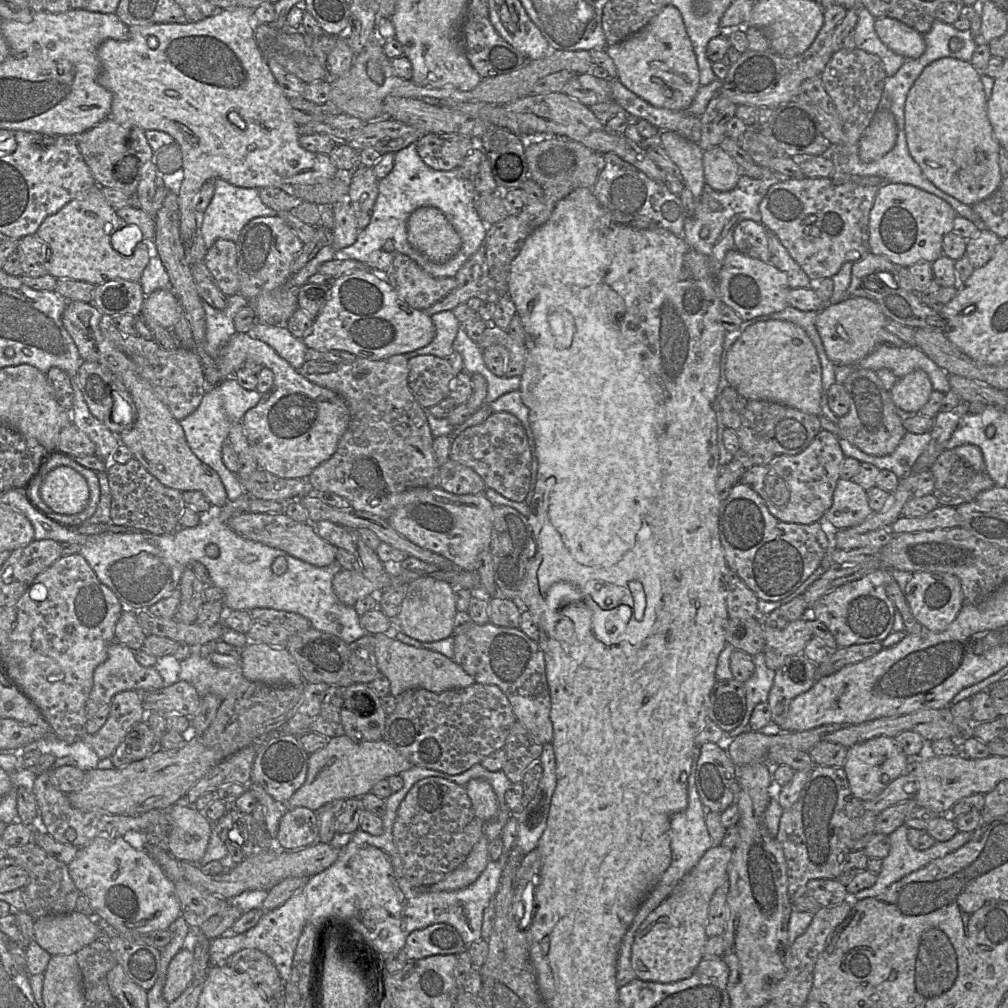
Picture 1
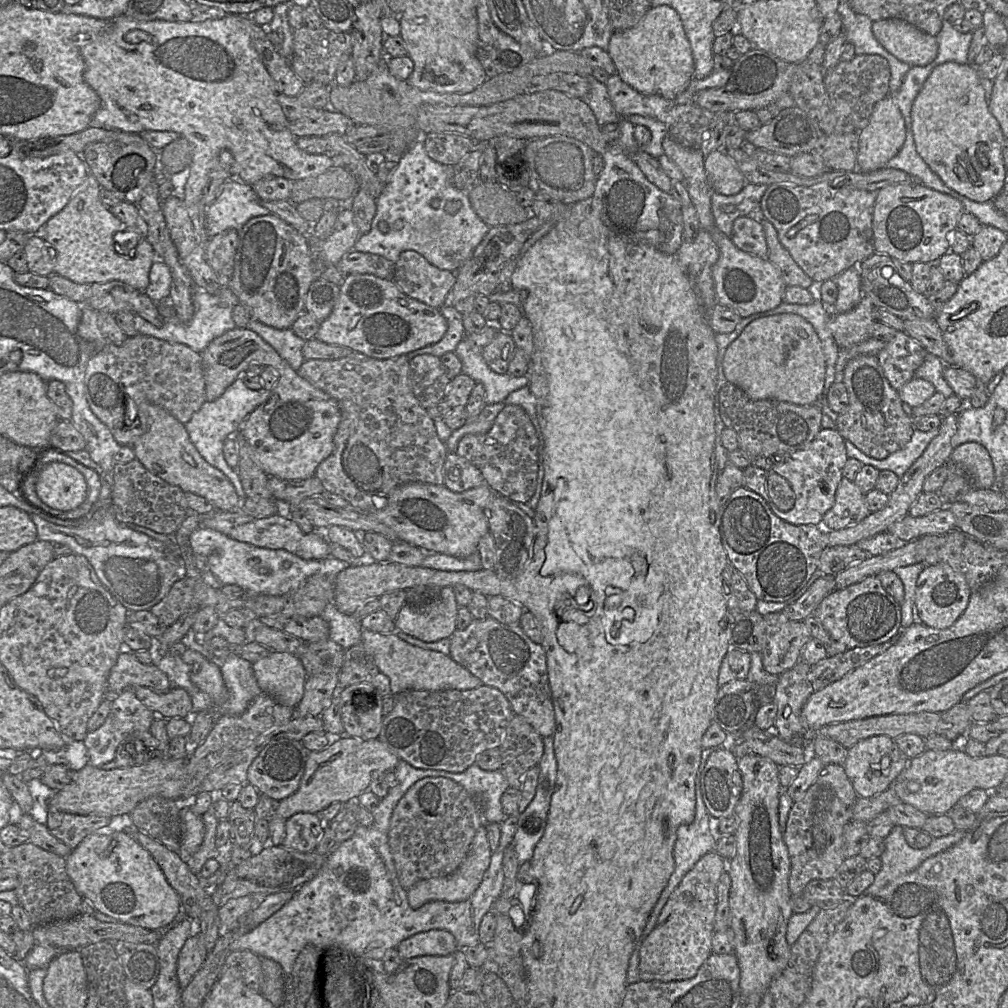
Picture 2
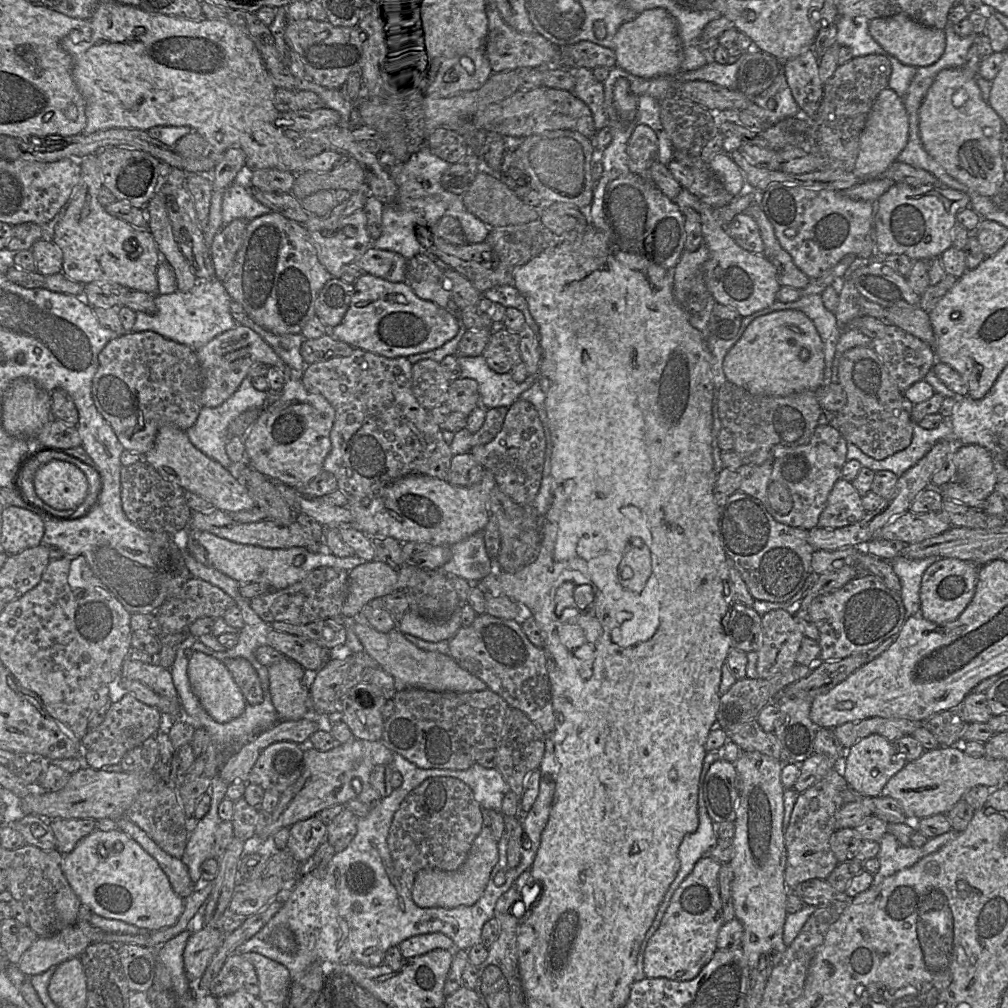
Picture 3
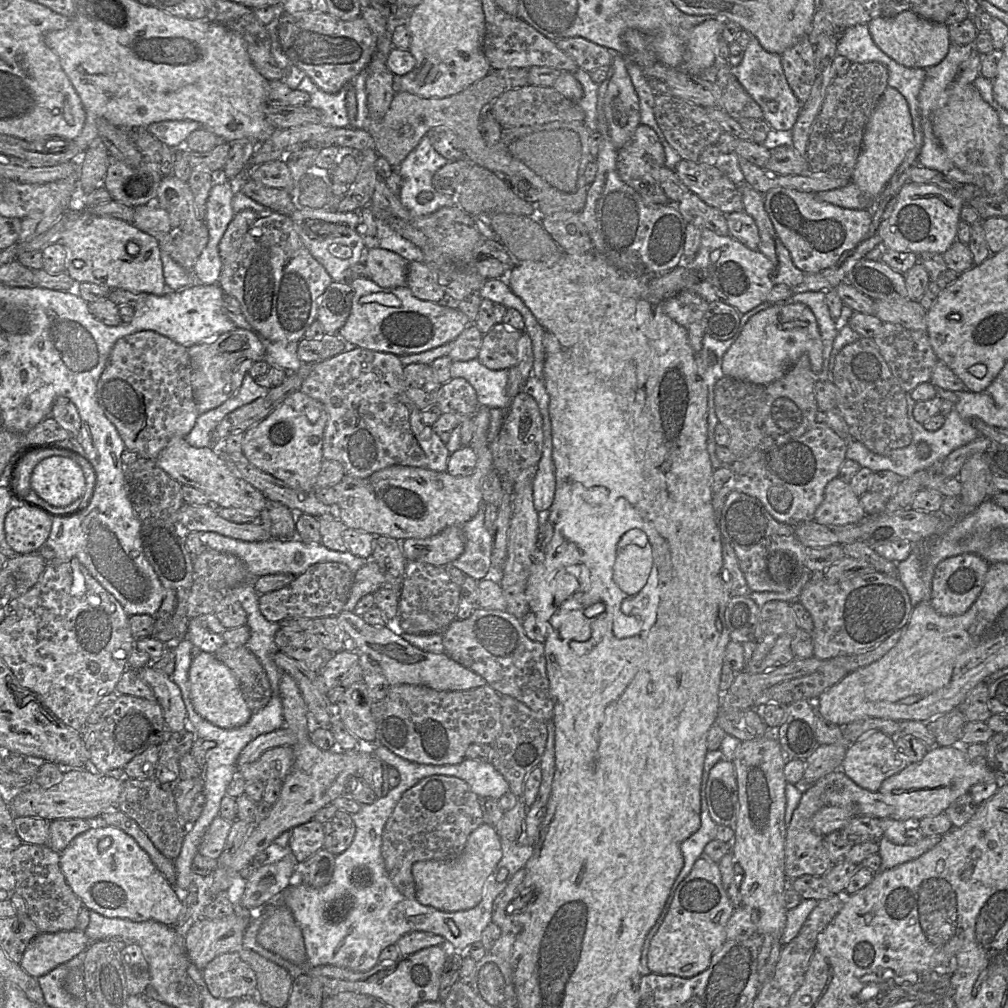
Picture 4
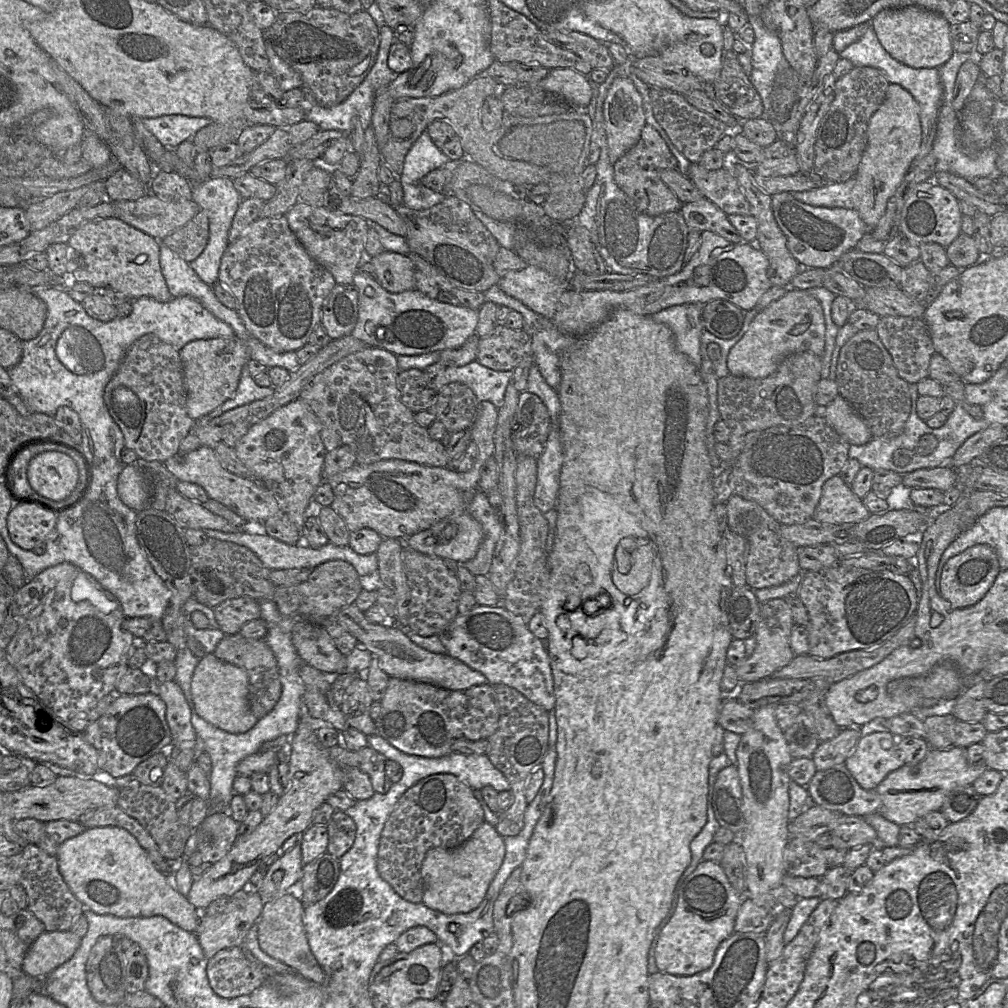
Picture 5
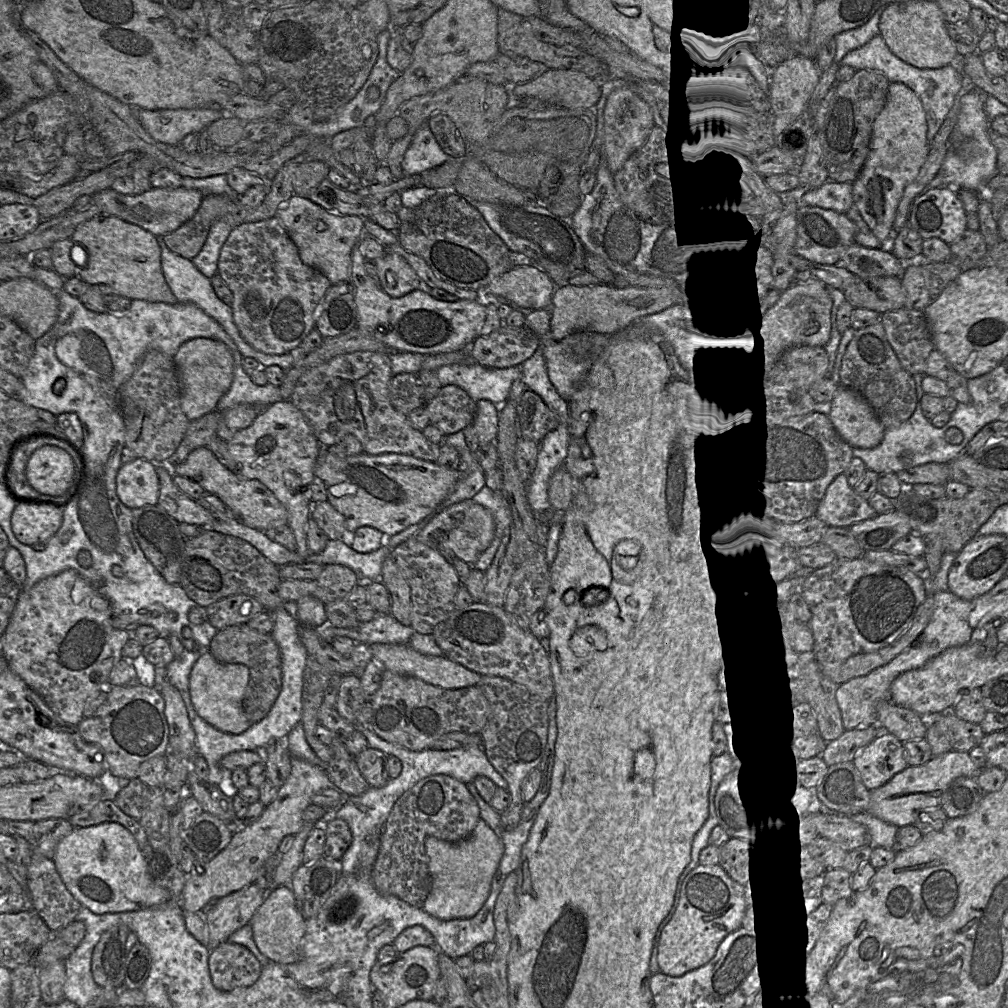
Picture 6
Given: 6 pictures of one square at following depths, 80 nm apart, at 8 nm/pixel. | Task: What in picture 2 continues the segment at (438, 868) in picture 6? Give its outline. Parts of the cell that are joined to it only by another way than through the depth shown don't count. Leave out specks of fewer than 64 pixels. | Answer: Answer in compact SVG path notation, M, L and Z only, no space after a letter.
M483 825L476 833L464 861L454 873L445 877L420 880L410 887L407 892L410 907L418 909L432 901L462 902L467 900L479 887L489 867L492 853L487 838L487 829Z

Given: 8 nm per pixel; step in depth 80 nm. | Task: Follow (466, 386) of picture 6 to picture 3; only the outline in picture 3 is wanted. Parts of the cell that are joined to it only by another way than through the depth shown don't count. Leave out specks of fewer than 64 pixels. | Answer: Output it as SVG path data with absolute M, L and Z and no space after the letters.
M482 355L476 357L457 357L460 366L460 378L470 378L477 382L480 395L480 404L486 409L506 407L508 408L520 394L527 390L534 382L537 383L537 375L517 383L510 373L498 374L486 363Z

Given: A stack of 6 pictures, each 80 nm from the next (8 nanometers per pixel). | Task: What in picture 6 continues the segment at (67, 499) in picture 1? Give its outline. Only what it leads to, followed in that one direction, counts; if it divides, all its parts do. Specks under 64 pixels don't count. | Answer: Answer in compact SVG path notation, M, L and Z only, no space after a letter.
M54 445L38 446L26 465L26 478L39 493L49 496L64 494L72 484L75 464L71 456Z

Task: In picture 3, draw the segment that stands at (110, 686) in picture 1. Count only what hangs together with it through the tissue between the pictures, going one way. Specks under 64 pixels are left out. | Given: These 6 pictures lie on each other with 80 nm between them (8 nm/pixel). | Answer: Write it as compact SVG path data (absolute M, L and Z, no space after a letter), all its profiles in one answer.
M127 657L122 665L121 678L140 681L159 695L179 699L171 671L157 662L143 663Z

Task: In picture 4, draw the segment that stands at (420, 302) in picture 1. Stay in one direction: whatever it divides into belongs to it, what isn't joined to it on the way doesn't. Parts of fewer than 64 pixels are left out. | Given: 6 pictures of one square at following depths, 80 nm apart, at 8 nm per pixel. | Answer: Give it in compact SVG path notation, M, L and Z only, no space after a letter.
M409 262L406 286L418 299L439 303L446 293L437 283L438 271L433 271L424 262Z

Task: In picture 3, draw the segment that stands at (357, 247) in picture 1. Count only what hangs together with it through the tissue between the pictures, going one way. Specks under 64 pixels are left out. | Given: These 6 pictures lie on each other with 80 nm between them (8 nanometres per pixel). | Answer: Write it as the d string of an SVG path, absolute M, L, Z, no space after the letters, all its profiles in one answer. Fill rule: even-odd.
M426 142L422 143L405 161L399 163L394 200L391 204L382 205L380 210L381 234L376 240L370 241L367 248L395 252L406 260L418 254L426 255L439 268L445 270L451 268L429 253L417 241L414 233L416 226L430 228L443 216L451 216L459 220L467 244L481 243L486 240L490 228L465 208L462 195L446 191L441 184L442 174L449 165L448 162L433 154ZM433 195L437 195L440 200L435 202L432 199Z

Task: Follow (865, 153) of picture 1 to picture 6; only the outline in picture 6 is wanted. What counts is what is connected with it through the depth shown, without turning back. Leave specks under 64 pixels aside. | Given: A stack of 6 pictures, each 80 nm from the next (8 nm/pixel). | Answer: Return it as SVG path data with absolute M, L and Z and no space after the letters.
M890 83L886 105L874 121L869 152L852 192L853 204L881 243L889 238L905 188L916 179L927 160L927 128L919 96L903 83Z

